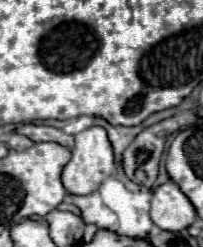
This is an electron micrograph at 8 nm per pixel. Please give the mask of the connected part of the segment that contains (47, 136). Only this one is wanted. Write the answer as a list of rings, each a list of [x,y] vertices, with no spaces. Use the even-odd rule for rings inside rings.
[[[25,124],[17,130],[19,134],[31,138],[33,142],[55,142],[55,144],[61,144],[65,148],[73,148],[73,136],[65,134],[63,130],[59,128],[51,128],[51,126],[37,126],[37,124]]]

